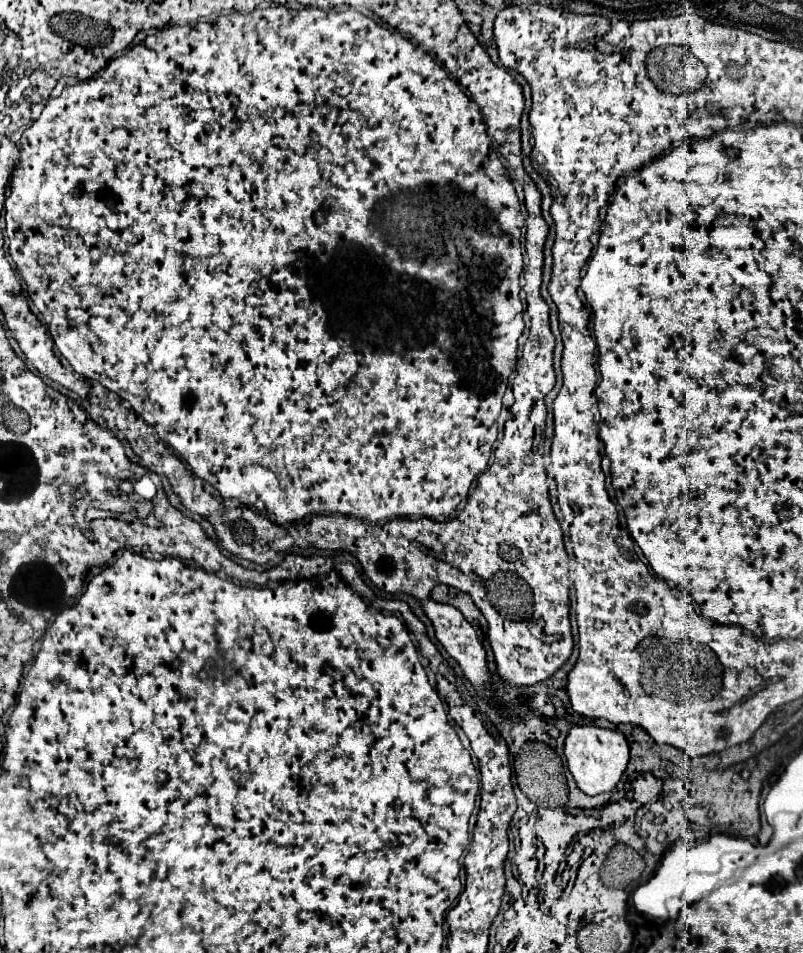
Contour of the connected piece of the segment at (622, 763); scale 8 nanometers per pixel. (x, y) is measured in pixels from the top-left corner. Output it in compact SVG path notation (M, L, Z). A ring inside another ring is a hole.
M573 726L565 738L565 758L577 788L587 796L597 796L613 790L621 780L629 762L629 746L625 736L617 730L605 730L599 726Z

